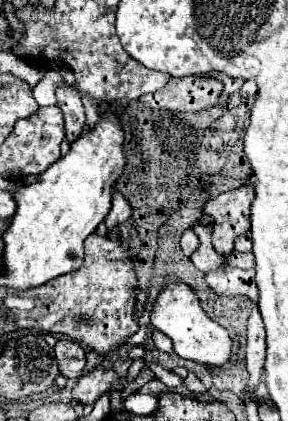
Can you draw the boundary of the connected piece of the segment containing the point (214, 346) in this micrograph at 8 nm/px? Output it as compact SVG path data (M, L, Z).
M167 276L167 280L161 284L151 310L151 324L173 340L173 352L181 358L189 358L207 366L223 366L229 360L229 332L205 314L197 298L197 292L181 280L171 280Z

